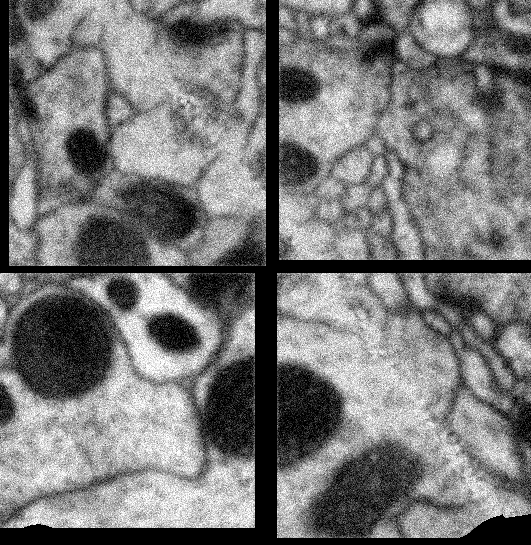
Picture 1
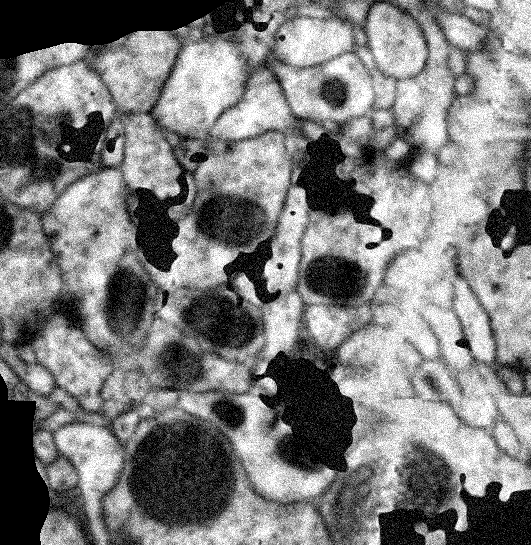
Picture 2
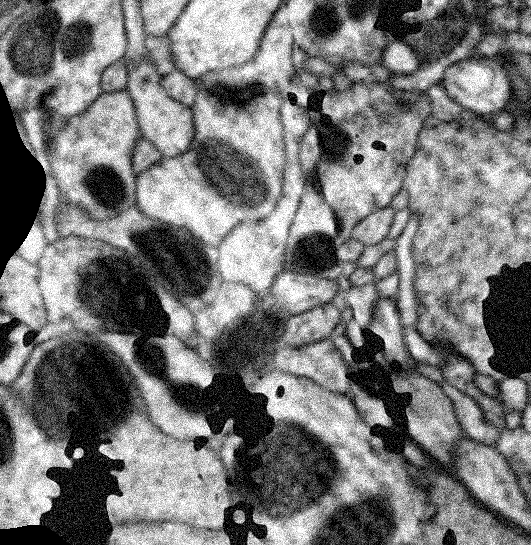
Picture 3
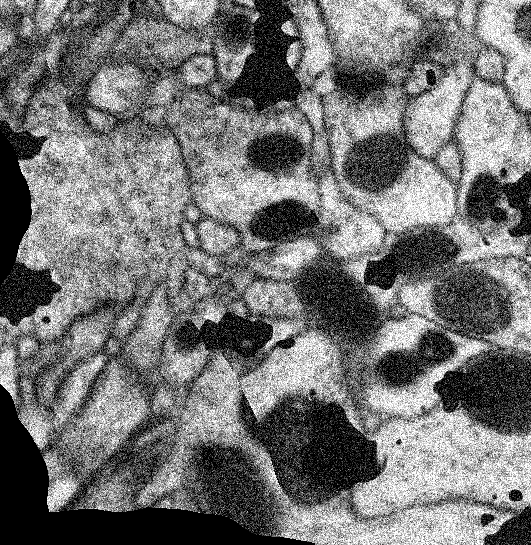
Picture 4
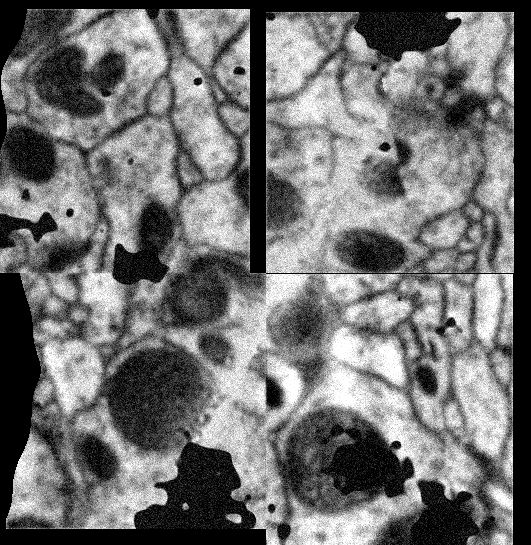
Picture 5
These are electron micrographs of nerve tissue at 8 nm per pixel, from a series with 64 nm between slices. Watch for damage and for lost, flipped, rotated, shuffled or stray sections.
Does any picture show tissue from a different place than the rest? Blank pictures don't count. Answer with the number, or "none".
none

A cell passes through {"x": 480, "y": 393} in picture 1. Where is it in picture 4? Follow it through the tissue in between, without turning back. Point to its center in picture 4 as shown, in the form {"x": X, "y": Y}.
{"x": 75, "y": 387}

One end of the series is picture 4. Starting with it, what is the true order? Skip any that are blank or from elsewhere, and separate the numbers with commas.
4, 3, 1, 5, 2

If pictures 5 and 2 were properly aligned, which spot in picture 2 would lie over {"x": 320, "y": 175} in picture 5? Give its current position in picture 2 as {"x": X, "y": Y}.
{"x": 280, "y": 182}

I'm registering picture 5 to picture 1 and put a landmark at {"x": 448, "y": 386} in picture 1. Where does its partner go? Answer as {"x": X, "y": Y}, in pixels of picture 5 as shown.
{"x": 507, "y": 444}

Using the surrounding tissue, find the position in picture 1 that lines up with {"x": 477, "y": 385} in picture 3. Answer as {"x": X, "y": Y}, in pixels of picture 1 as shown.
{"x": 486, "y": 334}

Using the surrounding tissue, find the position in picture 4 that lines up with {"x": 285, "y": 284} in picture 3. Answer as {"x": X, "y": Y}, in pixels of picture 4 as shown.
{"x": 312, "y": 249}

